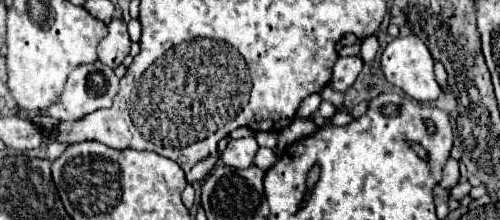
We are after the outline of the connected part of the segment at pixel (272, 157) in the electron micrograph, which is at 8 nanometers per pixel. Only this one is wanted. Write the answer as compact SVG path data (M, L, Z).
M260 149L256 153L256 157L254 157L254 165L260 167L260 169L264 169L264 171L270 169L276 161L278 161L278 157L276 157L276 151L274 149Z

